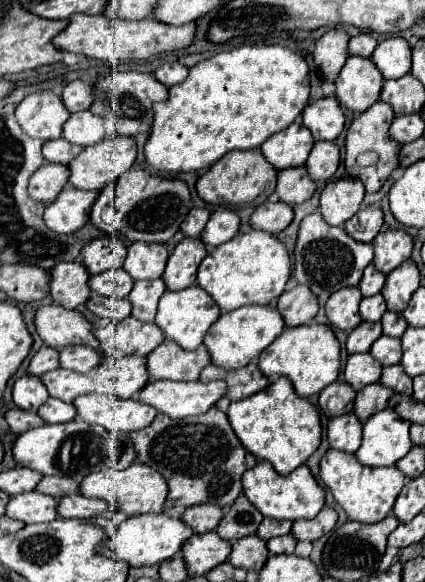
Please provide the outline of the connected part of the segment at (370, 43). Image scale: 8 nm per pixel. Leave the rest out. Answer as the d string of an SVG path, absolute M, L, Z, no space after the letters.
M359 34L359 36L353 36L349 40L349 56L361 56L361 58L369 58L371 52L375 50L377 46L377 40L369 34Z

